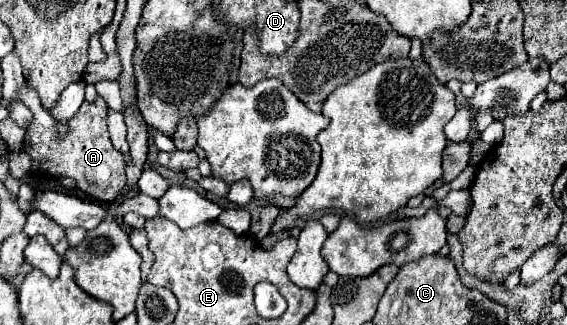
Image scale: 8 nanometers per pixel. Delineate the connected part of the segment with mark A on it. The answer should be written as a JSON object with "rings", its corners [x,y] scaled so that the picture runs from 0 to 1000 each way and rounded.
{"rings":[[[46,252],[35,271],[35,308],[60,351],[60,369],[42,418],[42,468],[49,468],[56,486],[60,532],[74,523],[99,548],[116,548],[116,542],[131,548],[148,597],[159,597],[166,615],[176,622],[198,622],[205,615],[205,603],[215,597],[222,572],[222,498],[219,498],[219,474],[208,468],[194,437],[187,400],[190,320],[180,295],[169,295],[166,314],[148,308],[141,338],[116,375],[120,406],[109,418],[102,412],[102,369],[95,369],[88,345],[74,332],[67,308],[67,283],[60,283],[60,271],[53,271],[53,258]]]}

